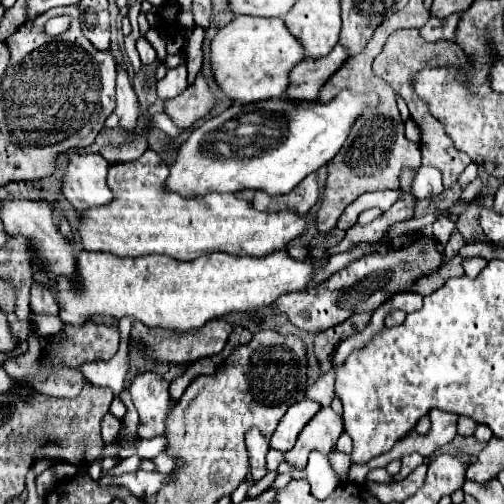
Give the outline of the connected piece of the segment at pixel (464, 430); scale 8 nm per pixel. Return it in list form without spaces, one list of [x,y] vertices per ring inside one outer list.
[[[459,417],[459,423],[457,423],[457,433],[459,435],[473,435],[477,429],[477,423],[471,419],[471,417]]]

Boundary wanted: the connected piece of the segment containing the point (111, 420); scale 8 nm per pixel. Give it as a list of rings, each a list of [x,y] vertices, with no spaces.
[[[107,413],[101,419],[101,433],[103,433],[103,441],[105,443],[109,443],[111,439],[115,439],[119,435],[119,429],[121,429],[121,421],[117,417],[113,417],[111,413]]]

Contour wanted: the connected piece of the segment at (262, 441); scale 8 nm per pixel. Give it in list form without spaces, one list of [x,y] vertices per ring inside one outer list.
[[[249,429],[245,435],[247,453],[251,467],[265,467],[265,455],[269,451],[269,439],[259,433],[259,429]]]

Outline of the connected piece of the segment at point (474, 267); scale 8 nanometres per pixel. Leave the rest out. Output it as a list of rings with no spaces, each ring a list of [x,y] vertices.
[[[469,257],[469,259],[465,259],[465,261],[463,261],[465,275],[467,275],[467,277],[471,277],[471,279],[475,279],[475,277],[477,277],[477,273],[479,273],[485,265],[487,265],[487,261],[485,261],[483,257]]]

